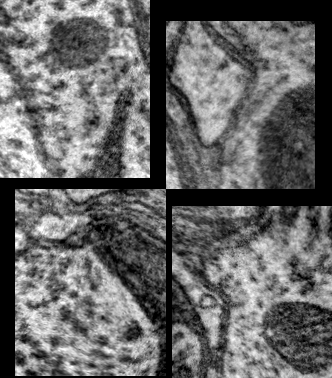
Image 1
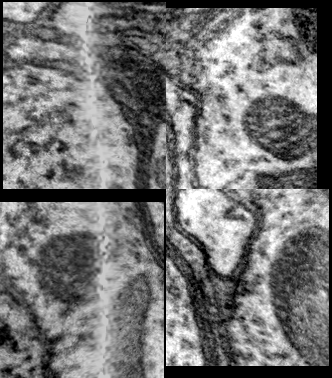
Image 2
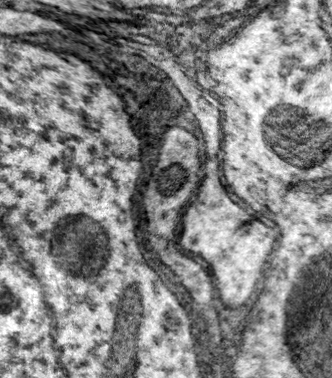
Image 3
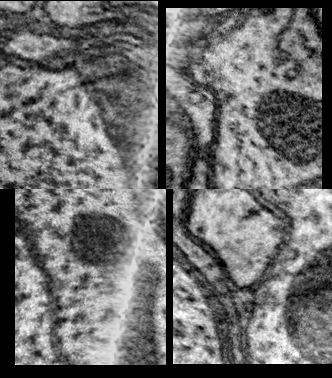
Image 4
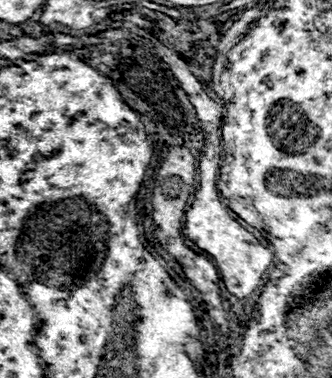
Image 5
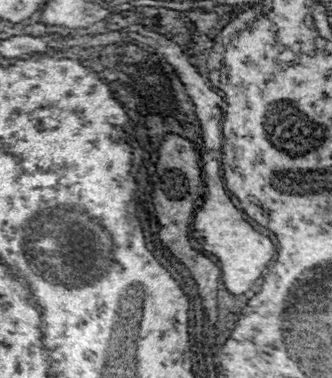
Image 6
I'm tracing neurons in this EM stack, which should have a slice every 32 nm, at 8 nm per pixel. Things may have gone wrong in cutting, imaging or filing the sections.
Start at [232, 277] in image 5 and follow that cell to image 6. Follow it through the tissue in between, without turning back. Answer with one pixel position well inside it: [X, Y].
[244, 251]

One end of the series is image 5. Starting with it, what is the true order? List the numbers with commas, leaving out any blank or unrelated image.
5, 6, 2, 3, 4, 1

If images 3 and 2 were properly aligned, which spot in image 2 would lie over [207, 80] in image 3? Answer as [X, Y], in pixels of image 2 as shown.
[189, 77]

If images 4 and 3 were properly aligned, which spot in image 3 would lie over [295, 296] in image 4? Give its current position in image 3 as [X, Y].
[294, 317]

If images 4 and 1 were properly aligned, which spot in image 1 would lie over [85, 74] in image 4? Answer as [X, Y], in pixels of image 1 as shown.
[101, 245]

